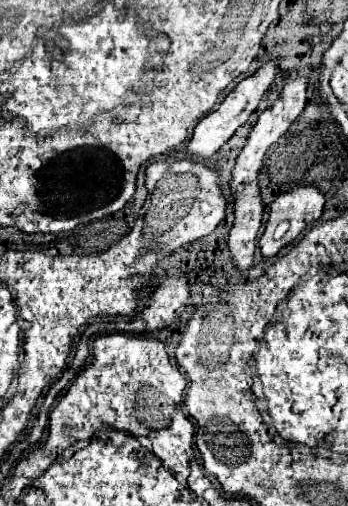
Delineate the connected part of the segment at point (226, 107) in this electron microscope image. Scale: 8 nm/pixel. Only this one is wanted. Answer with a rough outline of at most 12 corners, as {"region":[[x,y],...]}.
{"region":[[262,65],[196,125],[186,157],[208,159],[256,111],[278,73]]}

